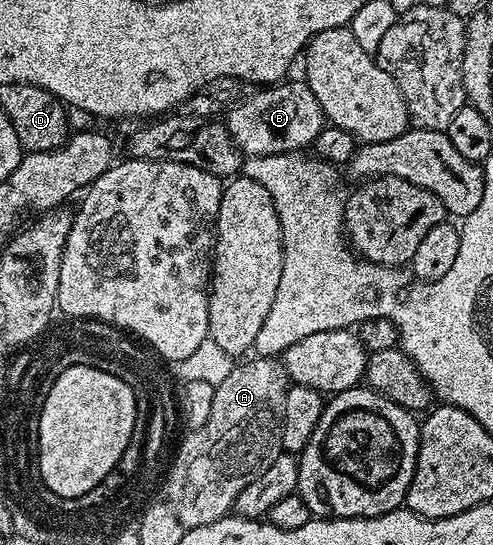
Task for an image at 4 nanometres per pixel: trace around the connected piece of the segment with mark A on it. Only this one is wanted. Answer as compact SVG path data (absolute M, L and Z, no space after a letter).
M253 357L247 363L234 367L222 375L220 385L215 387L212 397L212 413L200 429L190 431L187 439L177 444L178 456L172 471L166 475L169 482L166 502L180 517L180 525L188 529L200 525L212 525L226 518L234 510L236 497L262 475L266 464L276 455L283 454L282 416L286 413L288 380L281 362L270 357Z

